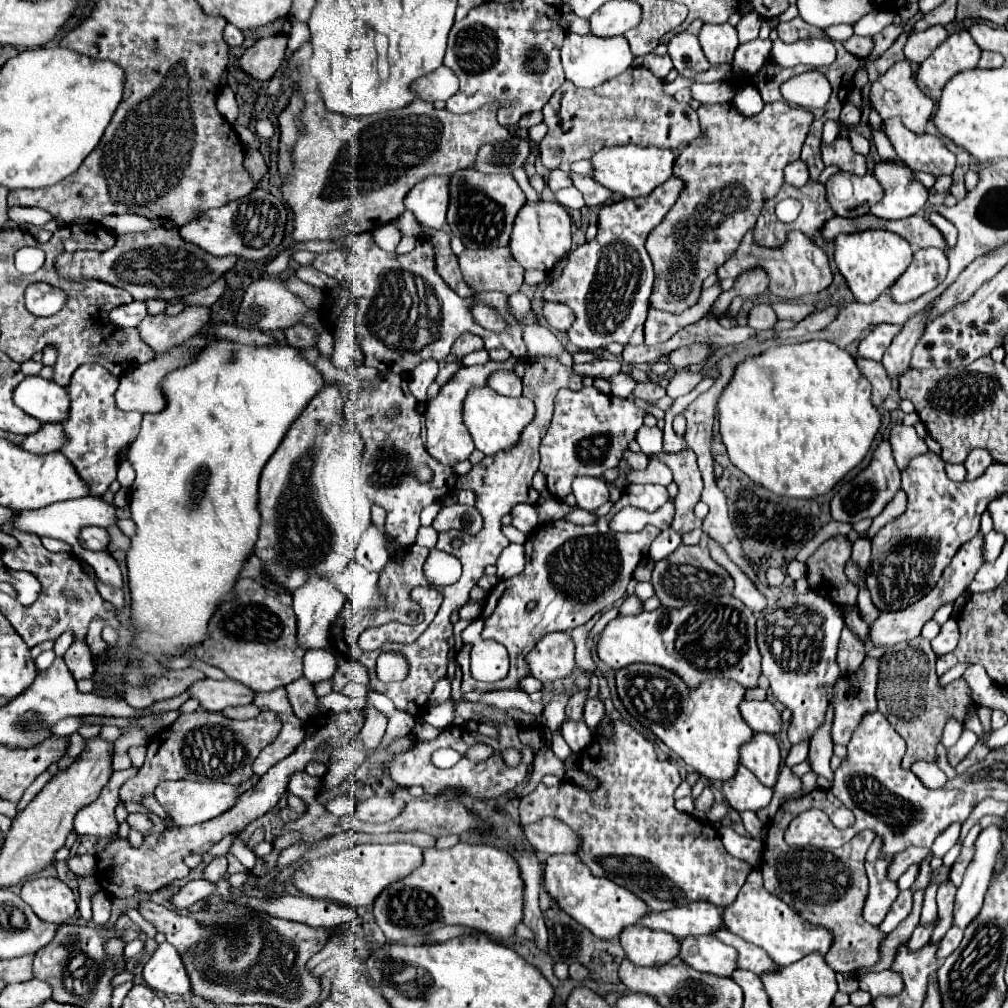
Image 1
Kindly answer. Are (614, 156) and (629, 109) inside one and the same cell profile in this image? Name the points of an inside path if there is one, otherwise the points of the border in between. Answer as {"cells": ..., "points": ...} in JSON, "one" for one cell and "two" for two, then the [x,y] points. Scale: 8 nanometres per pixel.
{"cells":"two","points":[[590,159],[605,147],[628,144],[638,145],[639,147],[653,146],[670,149],[676,154]]}

